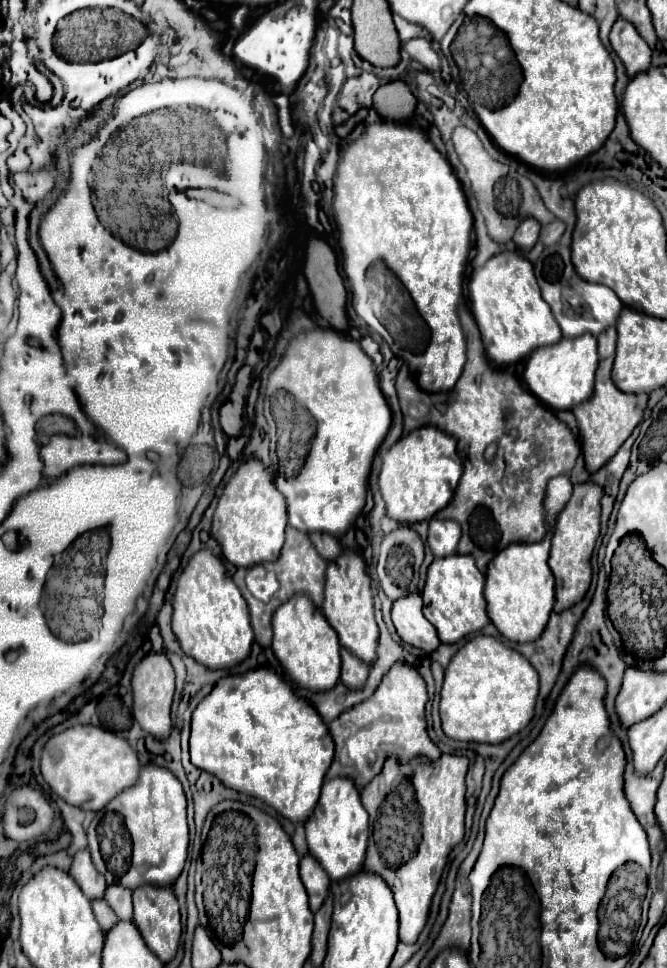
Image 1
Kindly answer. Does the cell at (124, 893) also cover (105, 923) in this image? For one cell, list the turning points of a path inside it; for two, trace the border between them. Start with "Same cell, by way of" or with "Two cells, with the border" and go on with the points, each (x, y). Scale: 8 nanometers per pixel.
Two cells, with the border (104, 898), (109, 903), (109, 906), (115, 911), (118, 920)

